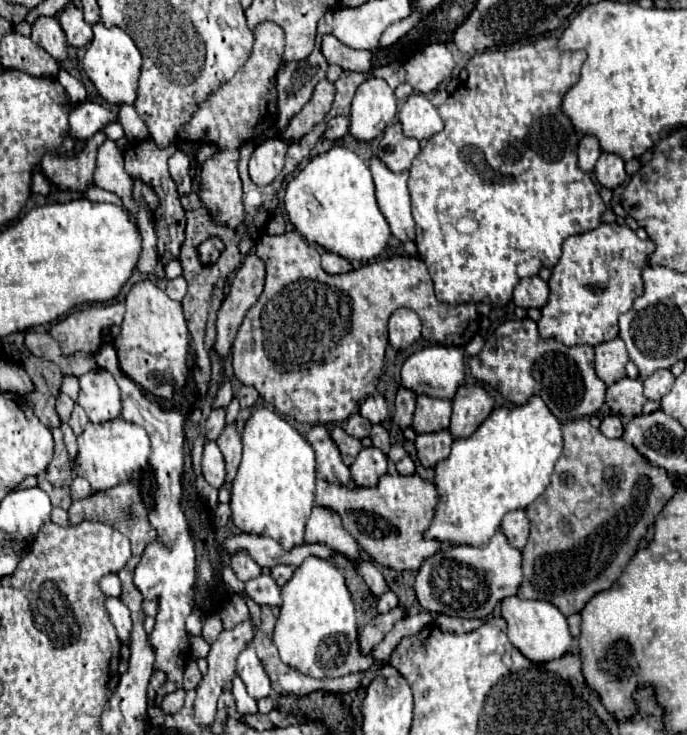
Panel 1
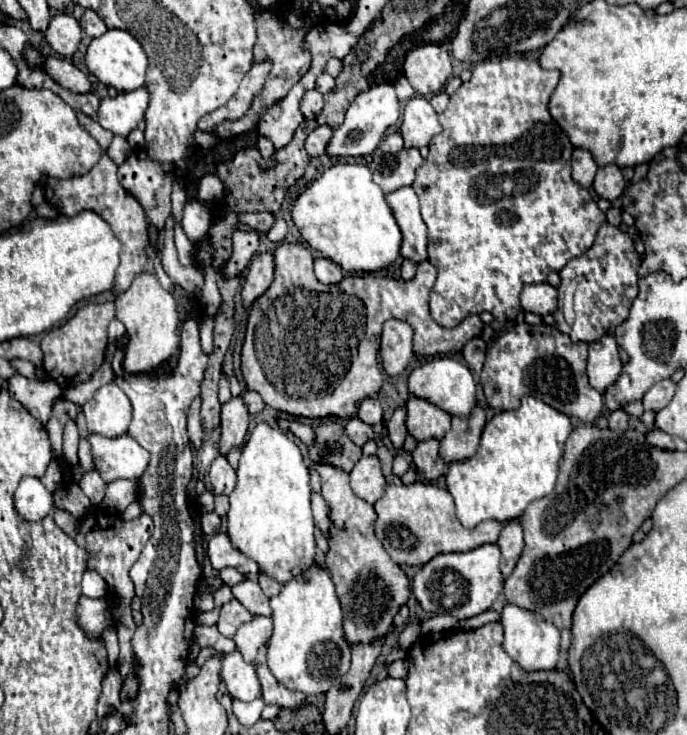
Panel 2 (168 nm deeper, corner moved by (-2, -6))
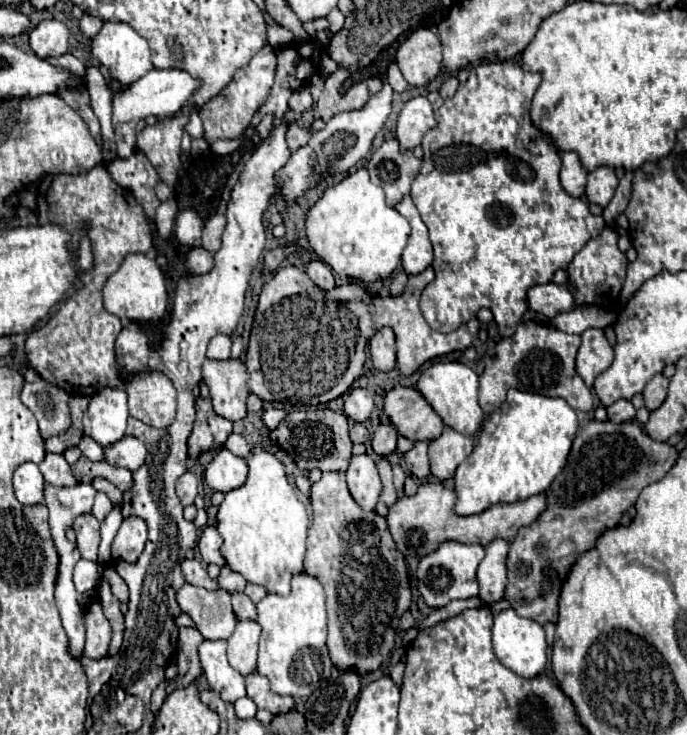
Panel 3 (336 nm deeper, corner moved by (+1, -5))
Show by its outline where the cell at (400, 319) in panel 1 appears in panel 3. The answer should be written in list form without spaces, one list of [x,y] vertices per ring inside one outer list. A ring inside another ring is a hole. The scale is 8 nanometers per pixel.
[[[390,327],[378,329],[370,339],[370,357],[376,369],[390,371],[396,367],[396,345],[394,345],[394,331]]]

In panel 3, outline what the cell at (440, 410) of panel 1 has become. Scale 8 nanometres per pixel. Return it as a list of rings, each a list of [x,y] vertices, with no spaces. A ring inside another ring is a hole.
[[[394,387],[384,397],[384,415],[410,441],[432,441],[442,435],[444,423],[414,387]]]

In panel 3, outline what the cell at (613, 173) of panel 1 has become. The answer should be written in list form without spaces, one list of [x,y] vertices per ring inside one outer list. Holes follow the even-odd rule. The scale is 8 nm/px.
[[[598,167],[596,171],[588,173],[588,185],[586,185],[586,199],[590,203],[596,203],[600,207],[606,207],[610,199],[614,197],[614,191],[618,187],[618,179],[612,167]]]

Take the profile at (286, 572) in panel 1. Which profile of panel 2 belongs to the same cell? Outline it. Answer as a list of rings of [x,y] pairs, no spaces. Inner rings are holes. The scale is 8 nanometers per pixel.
[[[259,574],[259,584],[261,584],[263,592],[265,592],[269,598],[271,598],[271,596],[275,596],[275,594],[279,594],[279,592],[281,592],[281,588],[283,588],[283,584],[279,584],[277,580],[269,578],[267,574]]]

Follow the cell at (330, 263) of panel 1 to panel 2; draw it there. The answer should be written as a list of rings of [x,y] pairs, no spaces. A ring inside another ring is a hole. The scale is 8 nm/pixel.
[[[317,258],[315,260],[315,276],[323,282],[323,284],[337,284],[343,278],[341,266],[337,266],[333,260],[329,258]]]

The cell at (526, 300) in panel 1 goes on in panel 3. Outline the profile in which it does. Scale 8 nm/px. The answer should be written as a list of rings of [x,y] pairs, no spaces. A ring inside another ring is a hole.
[[[556,283],[534,285],[528,291],[528,303],[536,313],[542,313],[552,319],[558,313],[566,313],[574,309],[574,295],[564,285],[556,285]]]

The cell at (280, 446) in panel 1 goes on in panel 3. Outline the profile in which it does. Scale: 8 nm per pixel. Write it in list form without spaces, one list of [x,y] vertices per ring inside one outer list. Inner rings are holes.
[[[252,449],[246,457],[250,467],[242,487],[226,493],[218,507],[218,533],[224,539],[222,557],[226,567],[240,573],[248,583],[262,585],[268,593],[290,593],[290,579],[304,571],[306,531],[310,525],[304,503],[288,485],[282,463],[266,449]]]

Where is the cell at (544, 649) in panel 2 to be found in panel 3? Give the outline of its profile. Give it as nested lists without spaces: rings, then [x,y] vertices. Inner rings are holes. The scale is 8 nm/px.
[[[506,609],[494,615],[492,625],[492,649],[498,661],[512,669],[520,677],[536,677],[546,667],[546,639],[544,639],[544,627],[536,623],[534,619],[520,617],[514,609]]]

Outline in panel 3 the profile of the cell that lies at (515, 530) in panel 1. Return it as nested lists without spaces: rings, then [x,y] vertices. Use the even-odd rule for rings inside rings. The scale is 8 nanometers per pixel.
[[[494,539],[486,547],[486,557],[482,559],[478,567],[478,597],[492,607],[496,601],[504,599],[506,591],[506,555],[508,555],[510,543],[504,539]]]

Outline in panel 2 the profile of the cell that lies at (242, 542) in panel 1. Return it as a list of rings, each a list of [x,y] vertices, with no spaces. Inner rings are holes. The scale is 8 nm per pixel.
[[[223,532],[211,538],[207,546],[207,556],[215,570],[223,570],[231,566],[243,574],[261,574],[261,568],[257,566],[257,562],[253,562],[251,558],[241,554],[237,548],[233,548],[233,544],[229,542],[229,536]]]

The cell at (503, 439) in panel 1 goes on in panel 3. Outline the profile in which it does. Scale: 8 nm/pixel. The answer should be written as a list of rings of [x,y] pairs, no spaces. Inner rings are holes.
[[[510,389],[506,395],[506,401],[500,405],[500,409],[496,409],[484,421],[478,443],[476,443],[474,451],[470,453],[470,457],[456,469],[454,489],[458,495],[458,503],[456,503],[454,511],[458,515],[476,515],[496,503],[514,503],[514,501],[522,501],[532,495],[544,493],[550,487],[550,483],[554,481],[554,477],[566,465],[576,431],[578,431],[576,411],[560,397],[552,399],[552,397],[544,397],[544,395],[536,395],[536,393]]]

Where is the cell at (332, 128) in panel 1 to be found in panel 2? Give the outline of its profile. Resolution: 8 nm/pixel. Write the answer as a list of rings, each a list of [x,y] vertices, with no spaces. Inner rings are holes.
[[[317,126],[305,140],[305,148],[309,156],[323,156],[327,150],[327,144],[333,136],[333,128],[329,126]]]

